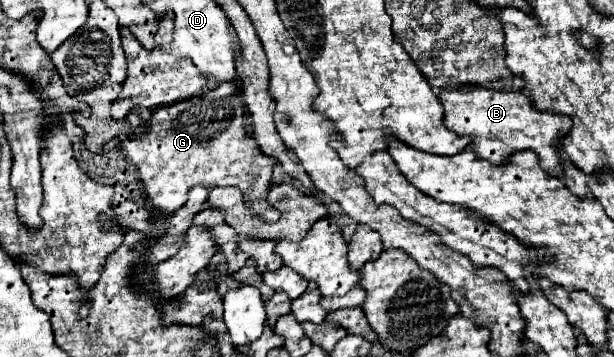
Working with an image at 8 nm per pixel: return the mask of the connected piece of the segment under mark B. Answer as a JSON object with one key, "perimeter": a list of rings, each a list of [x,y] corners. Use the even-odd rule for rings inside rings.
{"perimeter":[[[464,88],[464,90],[440,90],[438,92],[442,106],[446,110],[444,124],[462,136],[472,136],[472,150],[492,162],[492,164],[506,164],[512,154],[520,150],[532,150],[538,154],[542,168],[556,176],[564,176],[564,168],[560,164],[562,154],[556,152],[560,148],[562,136],[572,128],[570,116],[564,114],[550,114],[538,112],[532,108],[532,100],[522,92],[496,92],[488,88]]]}

